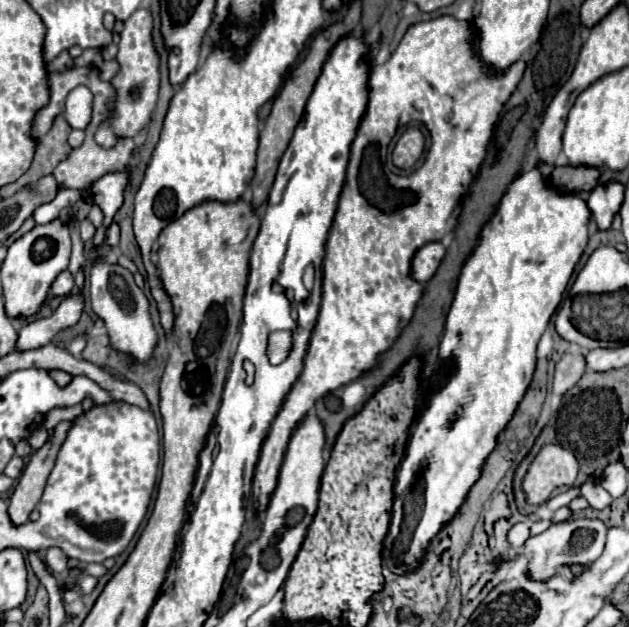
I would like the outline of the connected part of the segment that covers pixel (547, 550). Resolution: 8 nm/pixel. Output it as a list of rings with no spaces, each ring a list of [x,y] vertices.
[[[572,519],[566,523],[550,525],[544,533],[528,537],[528,541],[524,543],[524,551],[518,553],[518,559],[528,557],[528,565],[526,565],[528,579],[536,579],[536,581],[552,579],[552,575],[556,575],[564,565],[566,567],[592,565],[602,555],[606,543],[606,531],[608,529],[600,519]]]

